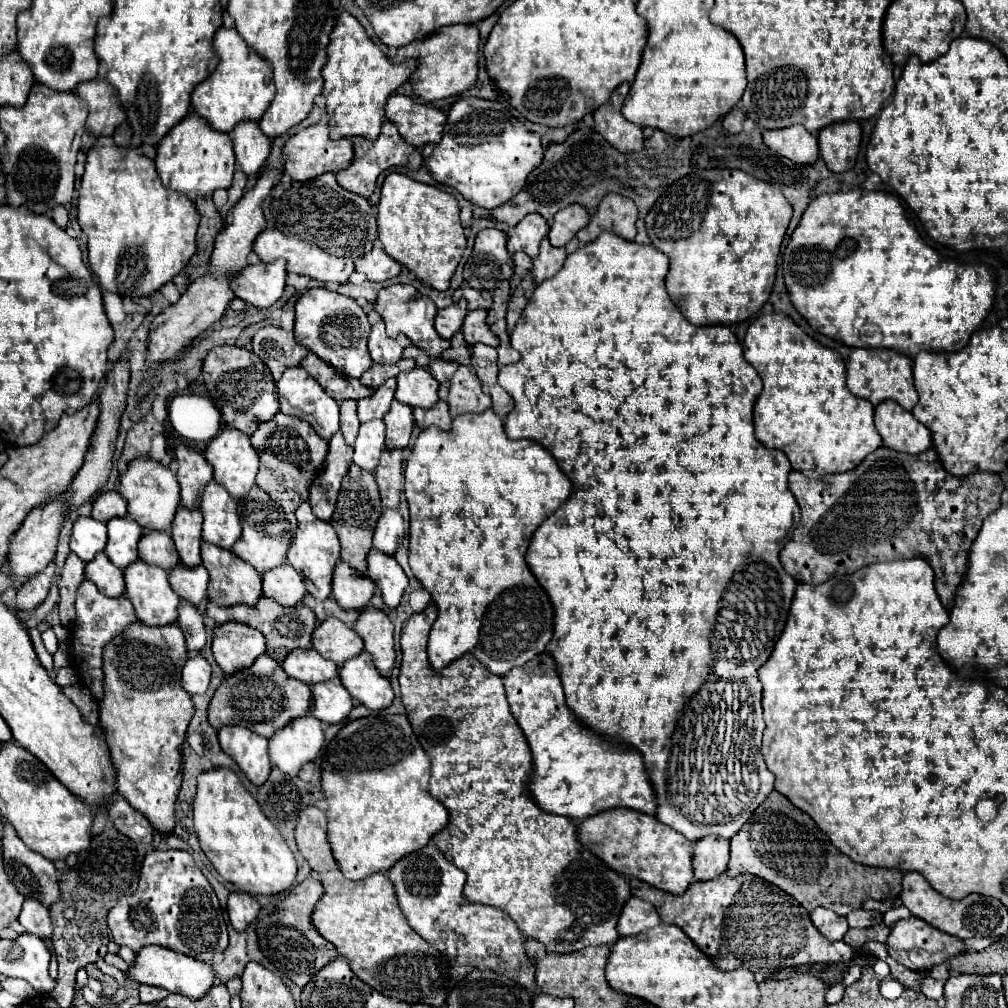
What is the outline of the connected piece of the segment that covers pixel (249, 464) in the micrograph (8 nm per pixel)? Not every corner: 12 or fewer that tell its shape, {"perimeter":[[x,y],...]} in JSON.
{"perimeter":[[221,430],[205,458],[215,480],[241,500],[259,456],[247,434]]}

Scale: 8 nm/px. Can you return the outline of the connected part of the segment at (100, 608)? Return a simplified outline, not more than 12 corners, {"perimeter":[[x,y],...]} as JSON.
{"perimeter":[[83,580],[71,660],[103,698],[103,648],[137,622],[133,604]]}

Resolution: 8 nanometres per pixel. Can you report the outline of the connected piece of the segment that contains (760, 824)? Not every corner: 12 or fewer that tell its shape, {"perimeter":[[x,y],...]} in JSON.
{"perimeter":[[777,790],[731,838],[745,872],[841,916],[899,896]]}

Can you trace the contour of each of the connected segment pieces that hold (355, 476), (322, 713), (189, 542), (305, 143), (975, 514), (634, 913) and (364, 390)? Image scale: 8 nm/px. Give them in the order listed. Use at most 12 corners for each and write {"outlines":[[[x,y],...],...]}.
{"outlines":[[[351,464],[331,524],[361,574],[381,516],[373,474]],[[339,678],[313,684],[311,714],[347,720],[353,702]],[[179,506],[171,536],[185,566],[201,564],[199,508]],[[327,124],[299,130],[283,146],[283,170],[297,182],[345,170],[349,138]],[[933,448],[791,472],[797,582],[921,556],[951,610],[999,476]],[[631,896],[617,922],[619,936],[657,926],[653,904]],[[313,352],[301,366],[335,400],[373,394],[355,378],[339,374]]]}

